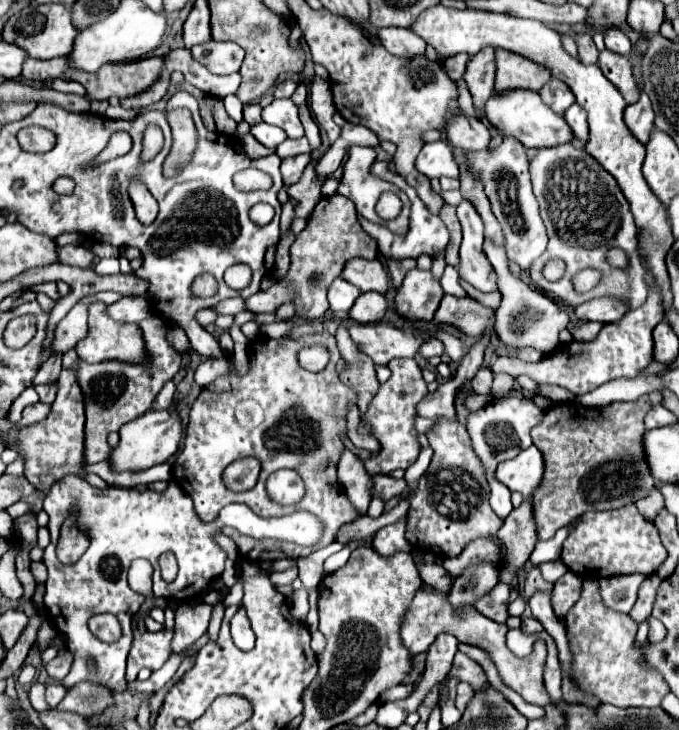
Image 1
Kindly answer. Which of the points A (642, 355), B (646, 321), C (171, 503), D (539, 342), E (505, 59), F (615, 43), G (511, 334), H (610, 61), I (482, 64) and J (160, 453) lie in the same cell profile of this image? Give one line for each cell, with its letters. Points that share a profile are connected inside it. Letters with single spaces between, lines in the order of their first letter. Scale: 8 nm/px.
A B
C
D G
E
F
H
I
J

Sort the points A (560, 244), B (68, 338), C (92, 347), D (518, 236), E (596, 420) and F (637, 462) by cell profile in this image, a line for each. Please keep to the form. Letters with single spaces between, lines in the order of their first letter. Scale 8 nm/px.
A
B
C
D
E F

